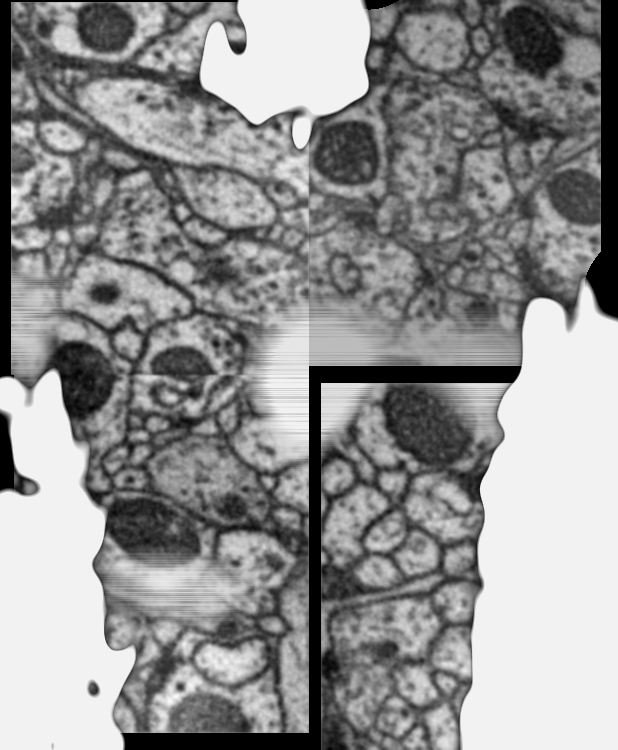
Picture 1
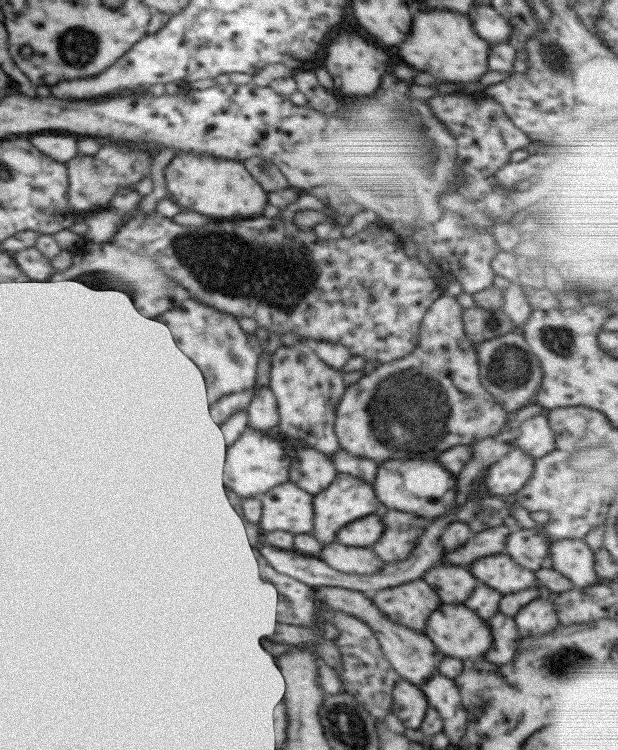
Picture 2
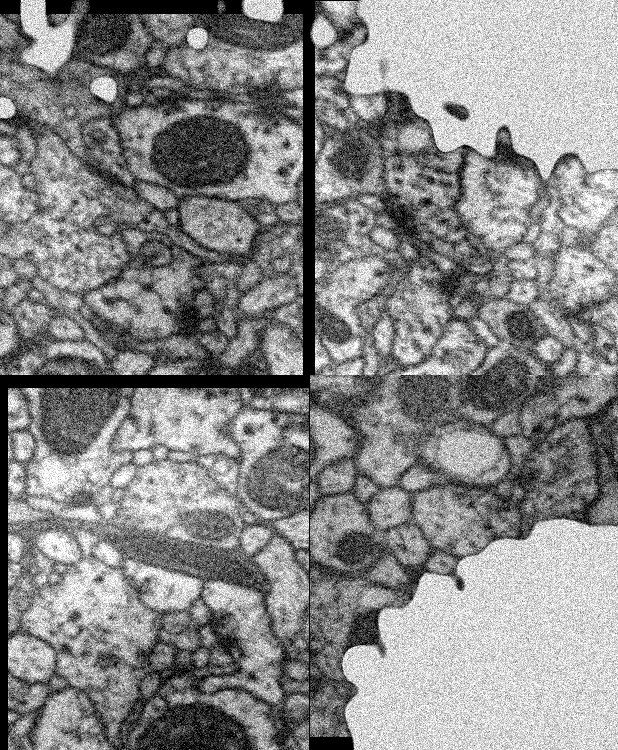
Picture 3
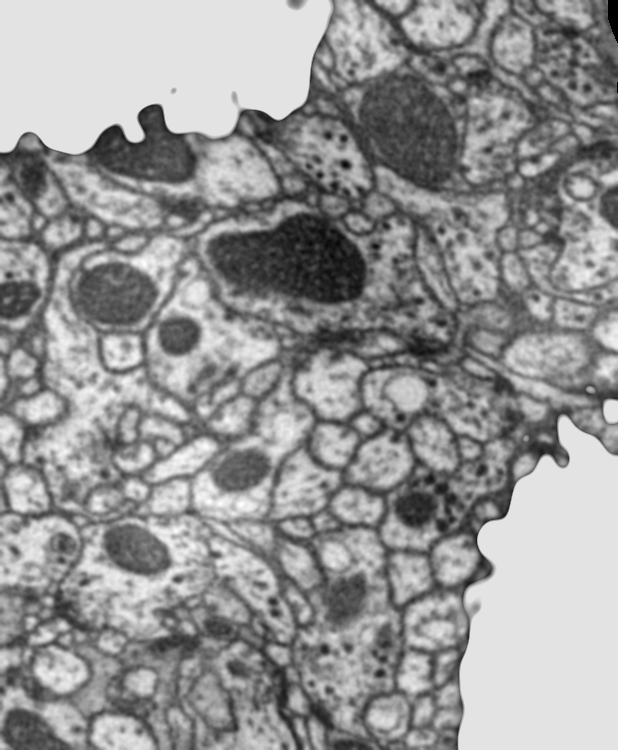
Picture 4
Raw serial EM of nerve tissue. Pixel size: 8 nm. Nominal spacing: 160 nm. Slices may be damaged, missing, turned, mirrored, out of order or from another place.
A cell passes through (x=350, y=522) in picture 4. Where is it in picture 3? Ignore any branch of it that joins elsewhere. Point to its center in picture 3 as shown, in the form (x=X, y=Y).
(x=390, y=508)

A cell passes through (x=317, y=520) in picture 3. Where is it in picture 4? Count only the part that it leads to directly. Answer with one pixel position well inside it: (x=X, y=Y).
(x=384, y=462)

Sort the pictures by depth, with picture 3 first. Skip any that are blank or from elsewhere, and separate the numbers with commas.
3, 1, 2, 4

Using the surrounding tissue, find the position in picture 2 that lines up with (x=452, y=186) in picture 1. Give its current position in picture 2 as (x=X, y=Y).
(x=471, y=200)

